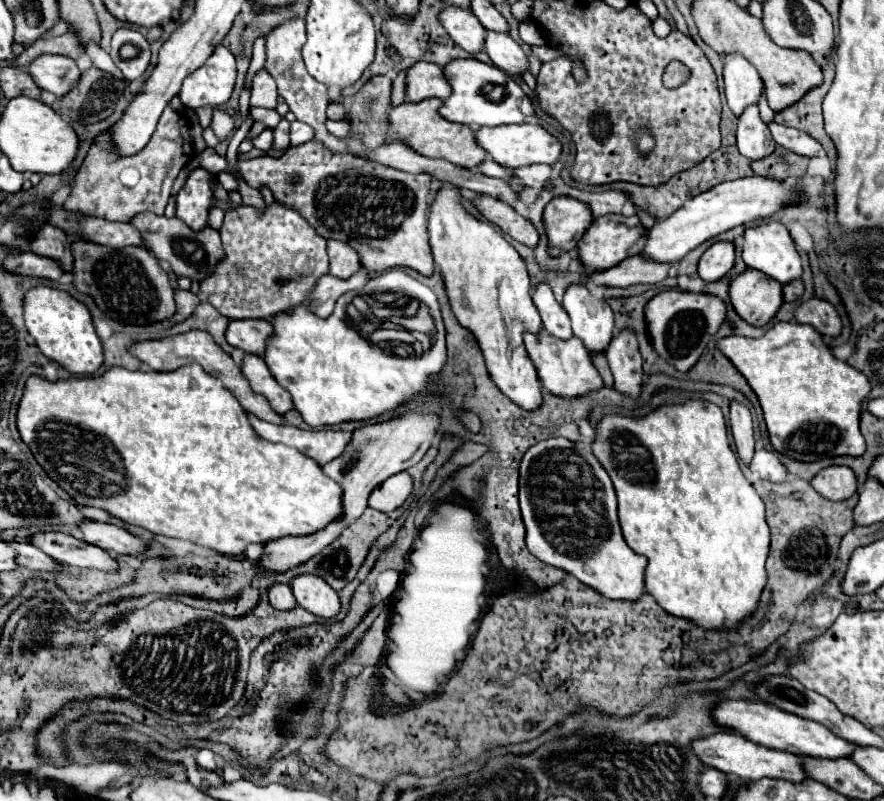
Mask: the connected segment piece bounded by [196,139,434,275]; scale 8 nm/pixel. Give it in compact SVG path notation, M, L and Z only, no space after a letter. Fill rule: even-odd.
M316 139L302 143L298 147L288 147L286 153L278 159L260 155L256 159L238 161L234 169L228 165L225 157L219 156L213 148L207 147L196 157L200 166L211 173L218 174L222 171L238 173L252 189L268 187L278 203L284 203L286 207L292 207L294 211L298 211L318 231L320 237L344 241L352 249L356 249L360 255L362 267L368 269L370 273L384 273L386 269L396 265L412 267L422 275L432 275L434 271L434 259L432 259L428 233L426 233L426 209L428 209L426 203L428 203L428 193L432 183L428 173L408 175L392 167L362 161L350 153L334 153L334 151L328 151L324 143L316 143ZM294 175L300 175L302 181L292 183Z

